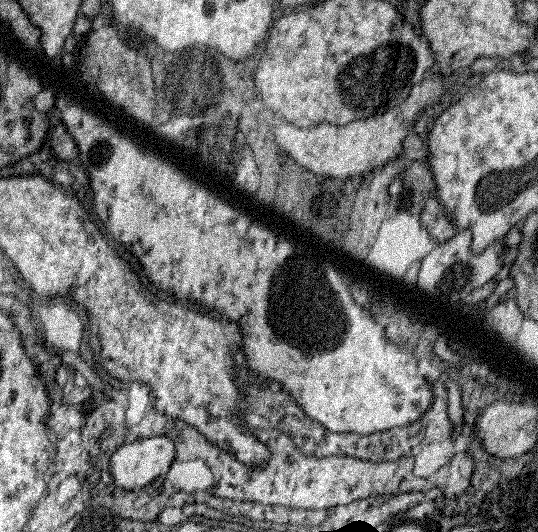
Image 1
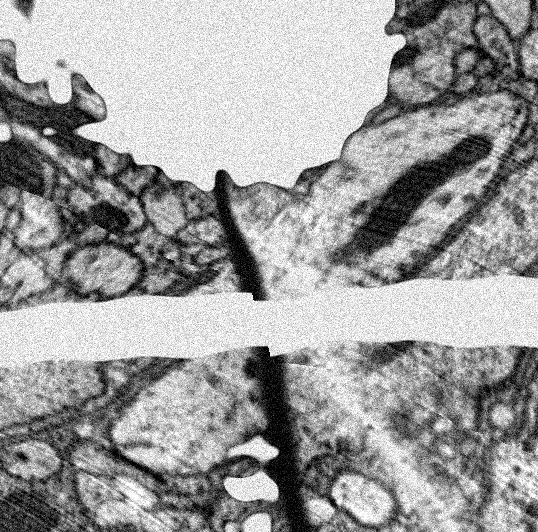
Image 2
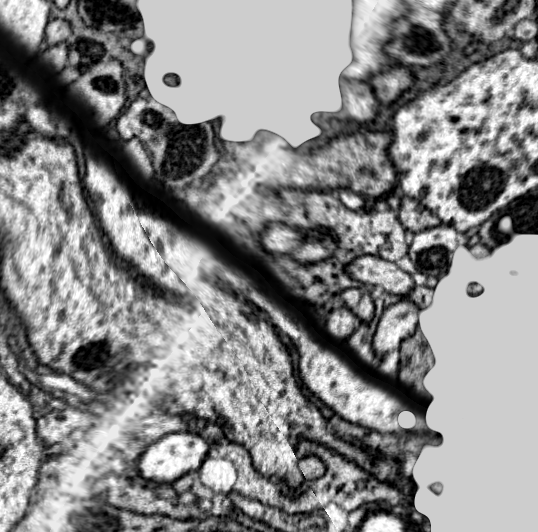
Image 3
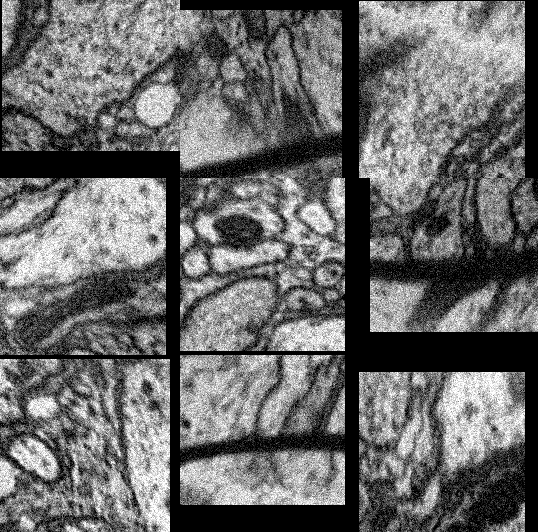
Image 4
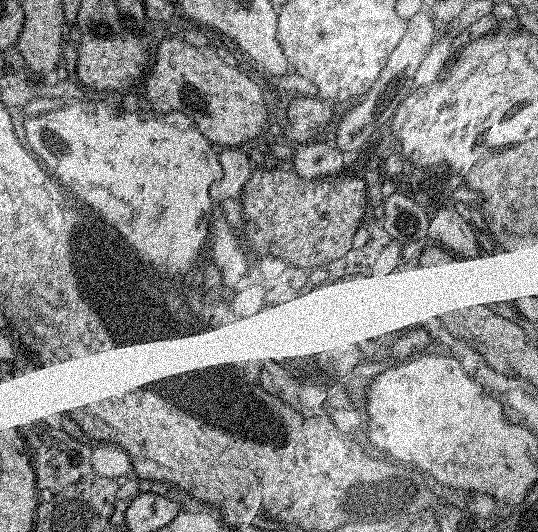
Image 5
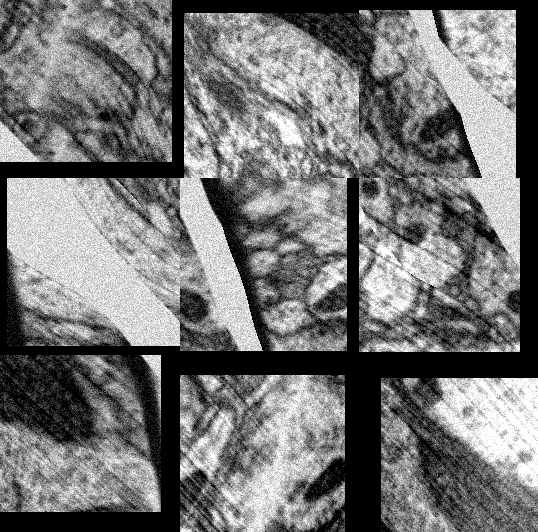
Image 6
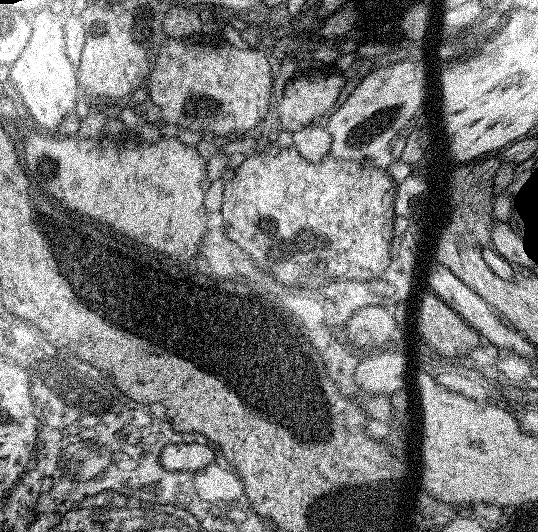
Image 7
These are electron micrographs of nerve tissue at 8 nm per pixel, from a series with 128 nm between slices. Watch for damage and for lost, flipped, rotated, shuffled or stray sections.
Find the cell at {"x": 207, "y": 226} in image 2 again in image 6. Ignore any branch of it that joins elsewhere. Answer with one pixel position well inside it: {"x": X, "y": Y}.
{"x": 121, "y": 37}

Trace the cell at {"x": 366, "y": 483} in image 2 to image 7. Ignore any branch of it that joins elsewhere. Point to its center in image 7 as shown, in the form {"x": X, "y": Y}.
{"x": 189, "y": 457}

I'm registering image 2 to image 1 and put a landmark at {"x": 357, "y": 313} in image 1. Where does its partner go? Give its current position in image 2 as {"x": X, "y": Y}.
{"x": 207, "y": 285}

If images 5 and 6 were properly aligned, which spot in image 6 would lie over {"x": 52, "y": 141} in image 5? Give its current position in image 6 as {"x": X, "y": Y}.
{"x": 433, "y": 393}

